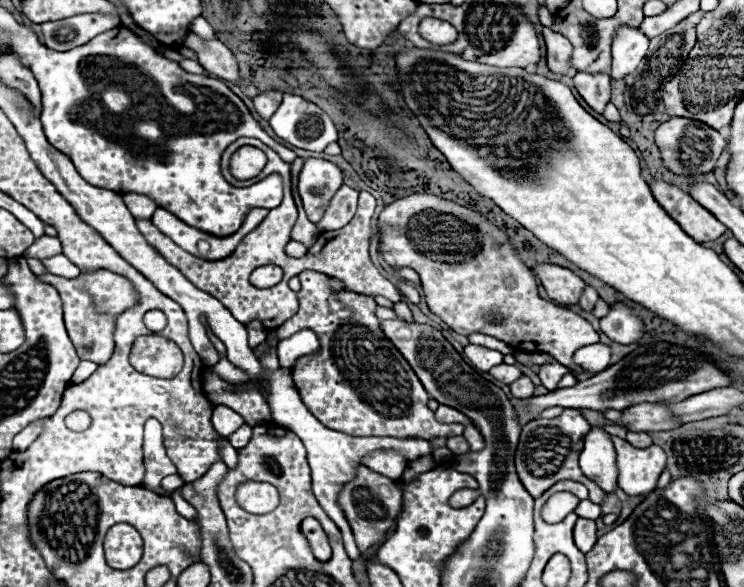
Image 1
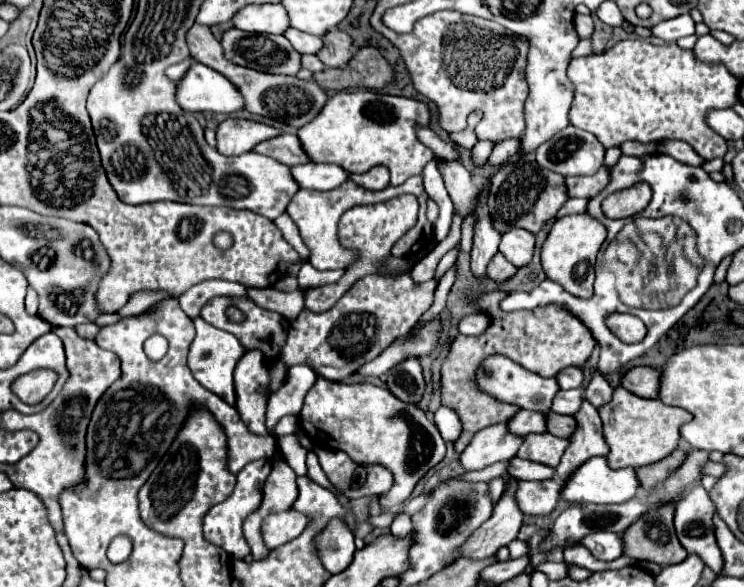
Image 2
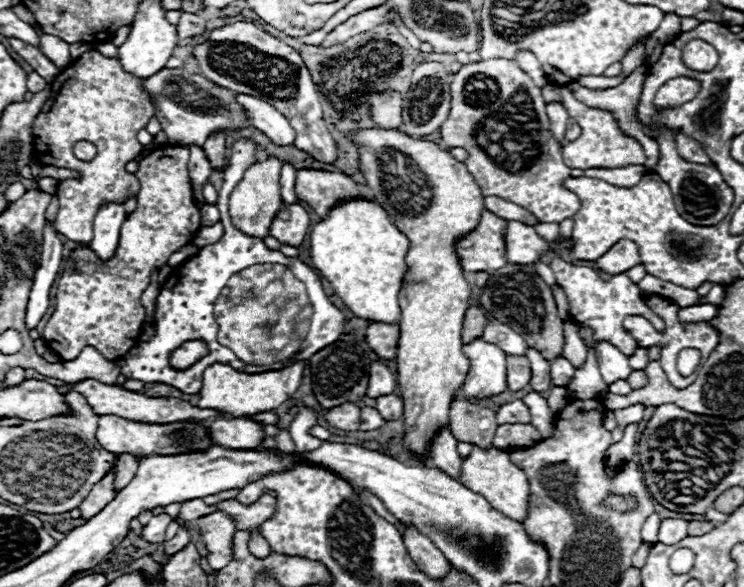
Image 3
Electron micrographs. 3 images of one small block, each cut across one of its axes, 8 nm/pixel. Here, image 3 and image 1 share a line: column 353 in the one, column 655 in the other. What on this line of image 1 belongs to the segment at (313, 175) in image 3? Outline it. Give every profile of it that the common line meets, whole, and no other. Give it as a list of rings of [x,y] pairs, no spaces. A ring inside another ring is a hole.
[[[654,180],[650,184],[652,194],[658,204],[680,224],[680,228],[696,242],[710,242],[720,238],[728,228],[720,224],[706,208],[702,208],[690,194],[682,192],[664,180]]]

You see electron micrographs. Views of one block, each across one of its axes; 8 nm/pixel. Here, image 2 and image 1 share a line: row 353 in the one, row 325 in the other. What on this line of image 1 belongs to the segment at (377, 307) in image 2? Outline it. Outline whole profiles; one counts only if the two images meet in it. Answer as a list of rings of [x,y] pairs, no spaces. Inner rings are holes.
[[[304,270],[300,276],[302,290],[298,292],[300,310],[280,326],[278,338],[288,338],[300,330],[312,330],[320,338],[320,350],[310,356],[302,356],[292,366],[292,380],[302,396],[302,402],[308,410],[330,430],[356,434],[356,436],[394,436],[394,438],[436,438],[436,436],[460,436],[464,432],[462,424],[440,424],[434,418],[434,412],[426,406],[428,394],[420,384],[418,376],[404,360],[404,356],[396,350],[396,346],[386,338],[380,320],[376,316],[376,302],[368,296],[356,296],[348,290],[336,292],[330,288],[330,278],[314,272]]]

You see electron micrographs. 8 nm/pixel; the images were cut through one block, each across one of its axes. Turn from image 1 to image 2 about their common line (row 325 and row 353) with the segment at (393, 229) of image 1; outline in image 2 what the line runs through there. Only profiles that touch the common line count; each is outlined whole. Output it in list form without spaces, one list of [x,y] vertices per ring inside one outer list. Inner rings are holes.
[[[494,290],[482,292],[480,298],[470,298],[470,302],[474,302],[474,308],[488,314],[490,326],[478,336],[458,336],[450,344],[448,356],[444,358],[440,368],[440,402],[442,406],[456,410],[462,422],[462,434],[454,442],[454,450],[458,454],[468,446],[468,442],[478,430],[506,422],[512,414],[518,412],[518,408],[510,404],[500,404],[476,388],[474,372],[486,356],[504,354],[510,360],[522,364],[526,370],[550,378],[566,366],[582,366],[590,358],[592,348],[596,346],[596,340],[592,338],[588,328],[562,306],[552,304],[532,312],[502,312],[498,308],[498,302],[504,298],[504,294],[506,292],[502,290]]]

